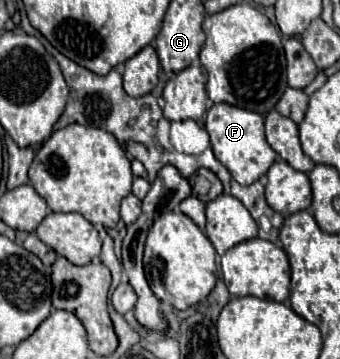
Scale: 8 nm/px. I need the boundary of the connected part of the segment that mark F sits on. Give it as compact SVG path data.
M214 104L206 114L206 130L210 134L210 144L214 156L228 168L238 184L246 186L256 182L268 172L276 160L276 152L270 148L264 136L264 118L256 112L232 106L232 104Z

